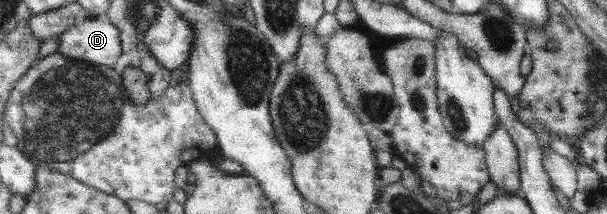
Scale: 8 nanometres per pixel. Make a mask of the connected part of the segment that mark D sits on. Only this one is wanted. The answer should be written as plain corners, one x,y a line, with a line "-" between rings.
87,18
60,34
58,53
113,68
121,56
121,32
104,18

